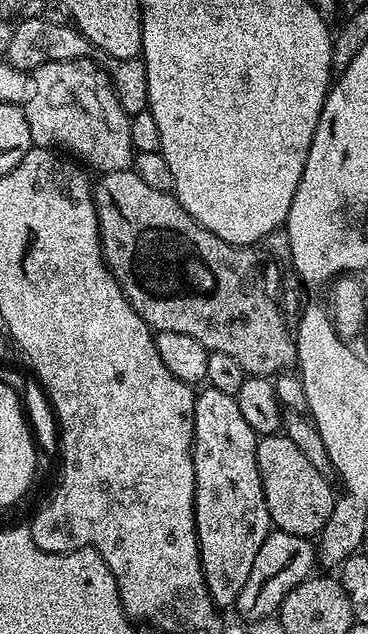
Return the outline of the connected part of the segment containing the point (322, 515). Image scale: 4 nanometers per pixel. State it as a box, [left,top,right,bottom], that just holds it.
[255,435,337,538]

